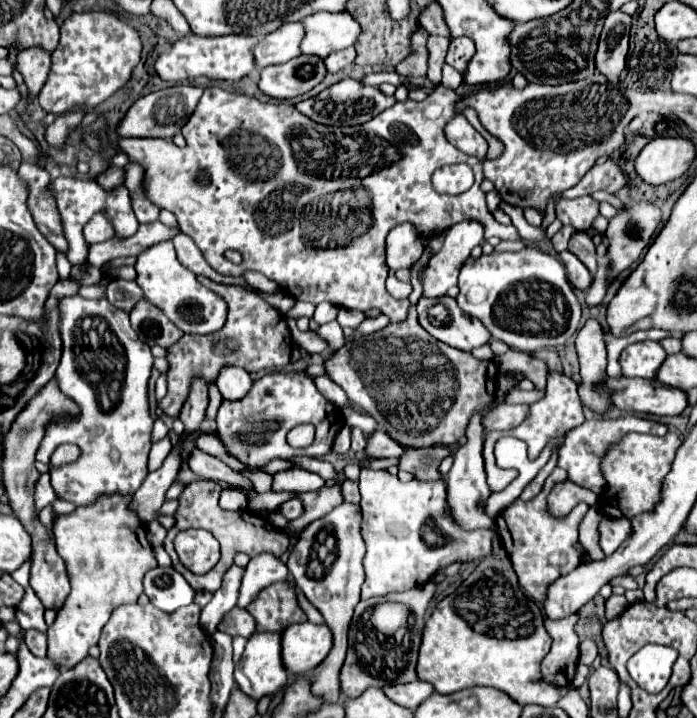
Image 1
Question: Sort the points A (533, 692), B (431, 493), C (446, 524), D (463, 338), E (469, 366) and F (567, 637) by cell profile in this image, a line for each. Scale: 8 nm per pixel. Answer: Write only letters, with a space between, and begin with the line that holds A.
A
B C
D
E
F

